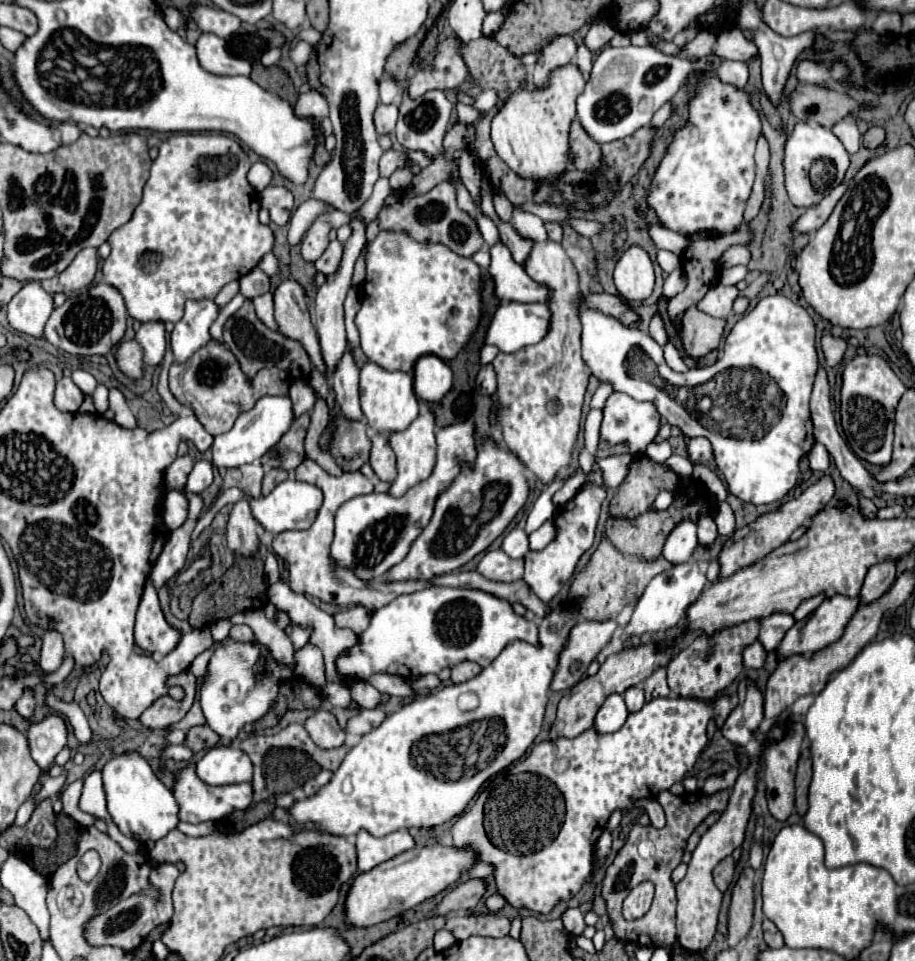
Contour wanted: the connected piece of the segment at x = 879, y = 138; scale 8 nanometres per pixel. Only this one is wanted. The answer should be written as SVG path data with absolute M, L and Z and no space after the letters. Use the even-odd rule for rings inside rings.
M873 126L863 134L863 146L865 148L877 148L885 140L885 130L881 126Z

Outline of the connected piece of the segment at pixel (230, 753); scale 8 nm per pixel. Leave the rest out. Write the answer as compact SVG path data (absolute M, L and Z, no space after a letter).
M217 746L197 760L197 776L209 786L241 784L253 780L253 764L237 746Z

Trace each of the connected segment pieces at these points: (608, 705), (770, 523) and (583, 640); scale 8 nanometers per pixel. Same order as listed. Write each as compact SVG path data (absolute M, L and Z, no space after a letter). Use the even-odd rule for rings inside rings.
M609 694L597 712L595 728L603 734L615 732L623 726L623 722L627 720L627 714L629 712L627 712L627 706L623 702L623 696L621 694Z
M821 478L819 482L815 482L813 486L805 488L801 492L799 498L791 498L787 502L783 502L777 510L773 512L765 512L763 516L759 516L753 524L739 528L733 532L733 538L727 538L727 542L723 544L717 562L719 562L719 578L727 578L731 574L735 574L741 568L747 568L751 564L755 564L757 560L765 558L769 552L773 552L775 548L779 548L781 544L789 542L789 536L809 518L813 518L831 498L833 498L833 482L831 478Z
M613 618L597 622L597 620L579 620L571 630L565 650L561 652L557 672L551 682L551 690L569 690L579 680L585 678L589 662L607 646L617 622Z

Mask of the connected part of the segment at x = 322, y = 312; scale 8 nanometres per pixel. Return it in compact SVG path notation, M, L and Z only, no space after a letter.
M353 218L351 222L351 228L353 228L353 234L351 238L345 242L345 254L343 254L343 260L341 260L341 266L335 274L329 274L327 276L327 282L317 290L315 294L315 314L317 314L317 322L315 322L315 328L317 328L317 338L319 338L319 346L321 346L321 356L323 356L323 362L327 366L327 374L333 374L341 356L345 354L347 350L347 340L345 340L345 324L343 324L343 302L345 302L345 296L347 296L347 290L351 288L351 276L353 276L353 264L357 260L357 256L361 254L361 248L365 246L365 226L361 220Z

